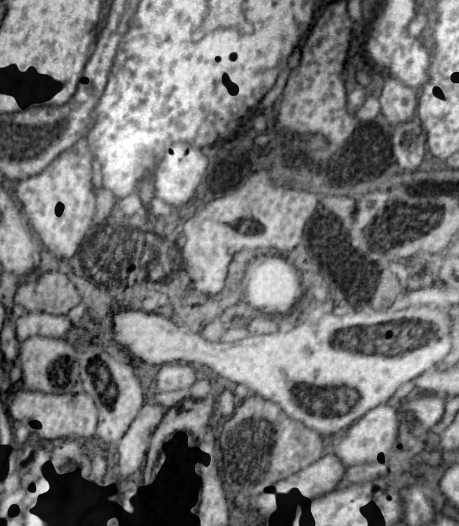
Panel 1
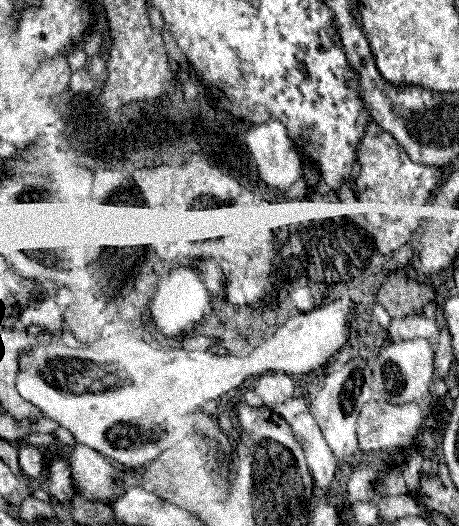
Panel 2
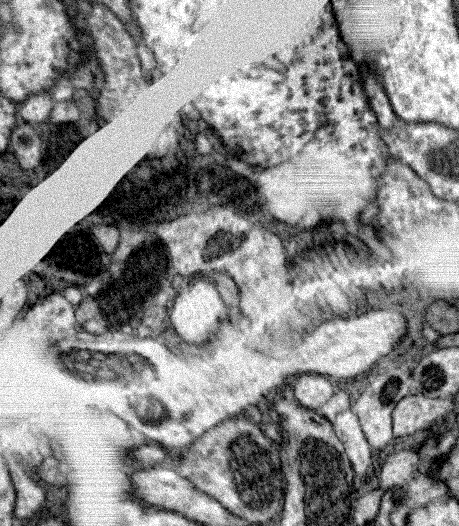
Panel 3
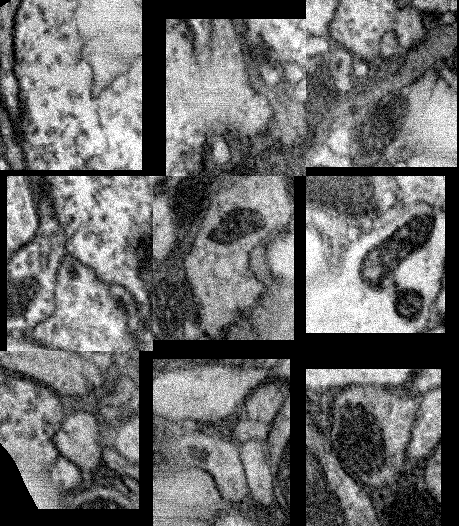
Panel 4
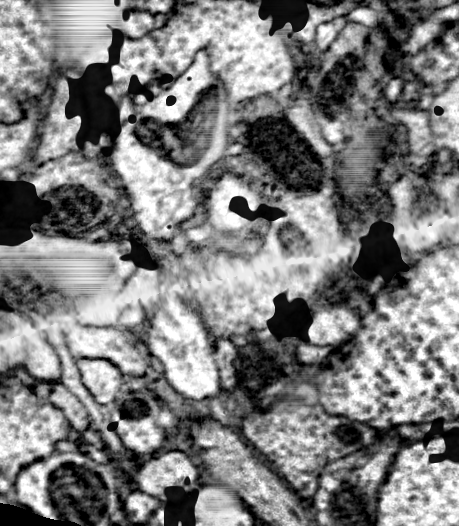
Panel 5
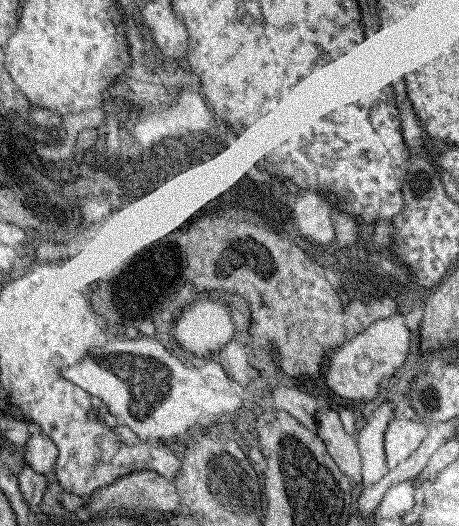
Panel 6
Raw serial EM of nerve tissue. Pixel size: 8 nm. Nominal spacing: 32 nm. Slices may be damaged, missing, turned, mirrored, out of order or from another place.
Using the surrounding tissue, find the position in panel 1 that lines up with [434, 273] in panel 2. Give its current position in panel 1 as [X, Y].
[19, 279]

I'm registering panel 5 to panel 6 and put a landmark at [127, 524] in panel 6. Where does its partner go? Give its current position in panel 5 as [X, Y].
[36, 100]

